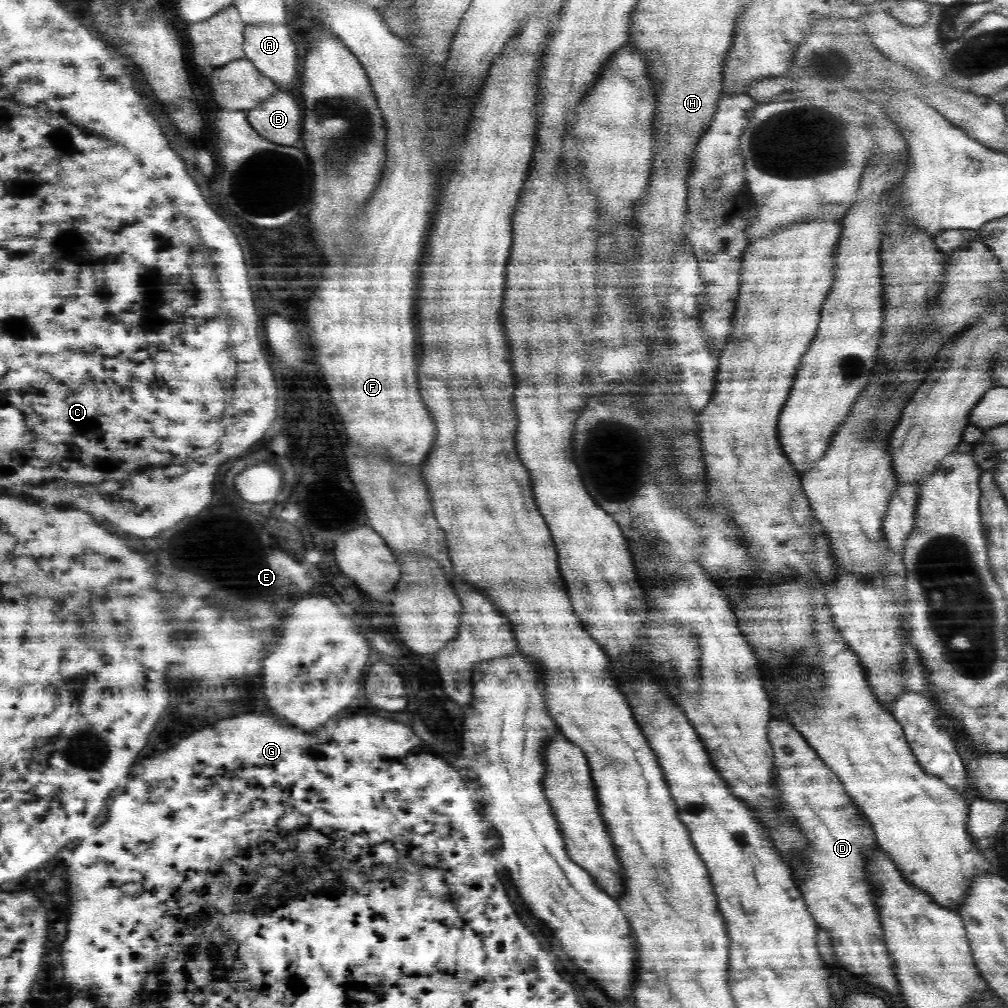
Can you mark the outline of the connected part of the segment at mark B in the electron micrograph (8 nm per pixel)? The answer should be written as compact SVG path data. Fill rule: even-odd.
M276 92L248 112L248 122L266 140L300 148L300 106L292 94Z

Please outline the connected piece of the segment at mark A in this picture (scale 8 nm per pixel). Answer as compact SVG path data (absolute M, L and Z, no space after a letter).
M250 24L244 31L243 51L246 59L250 59L254 66L268 78L276 80L276 84L292 84L296 80L298 70L298 58L296 58L296 47L286 24Z

